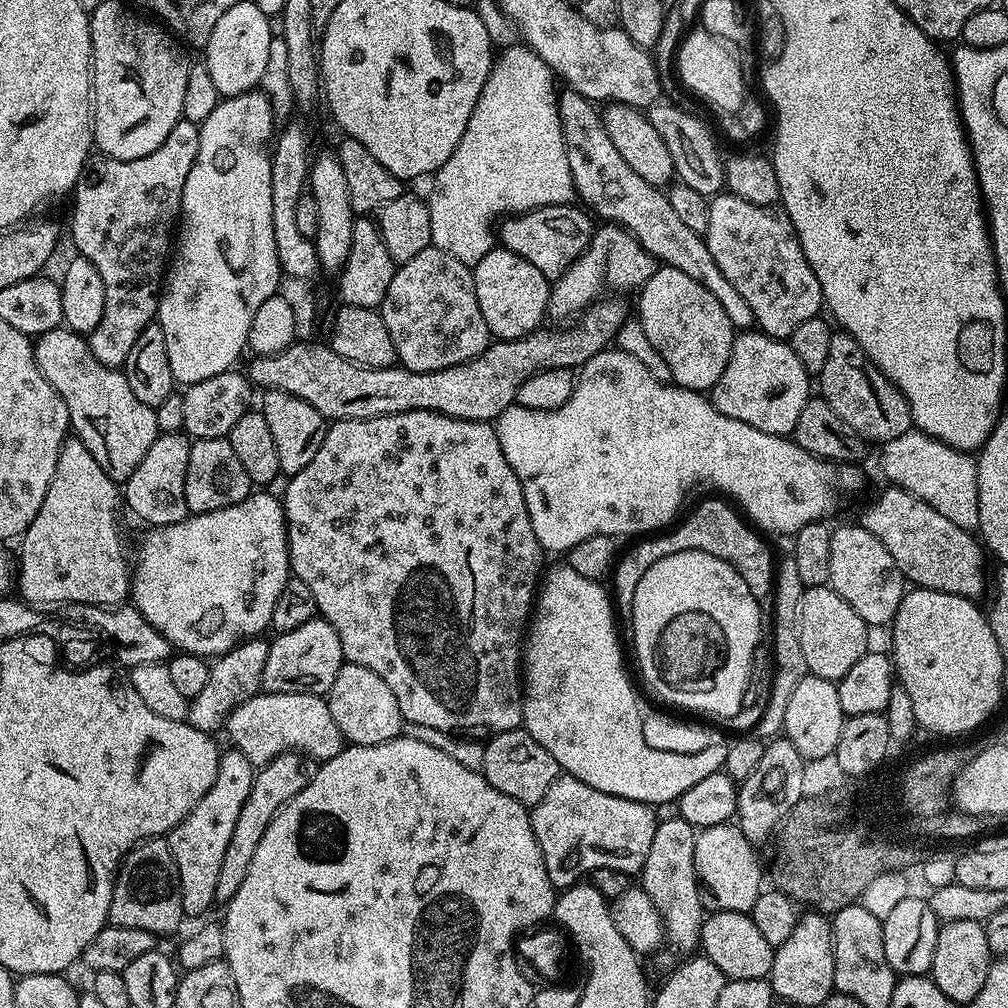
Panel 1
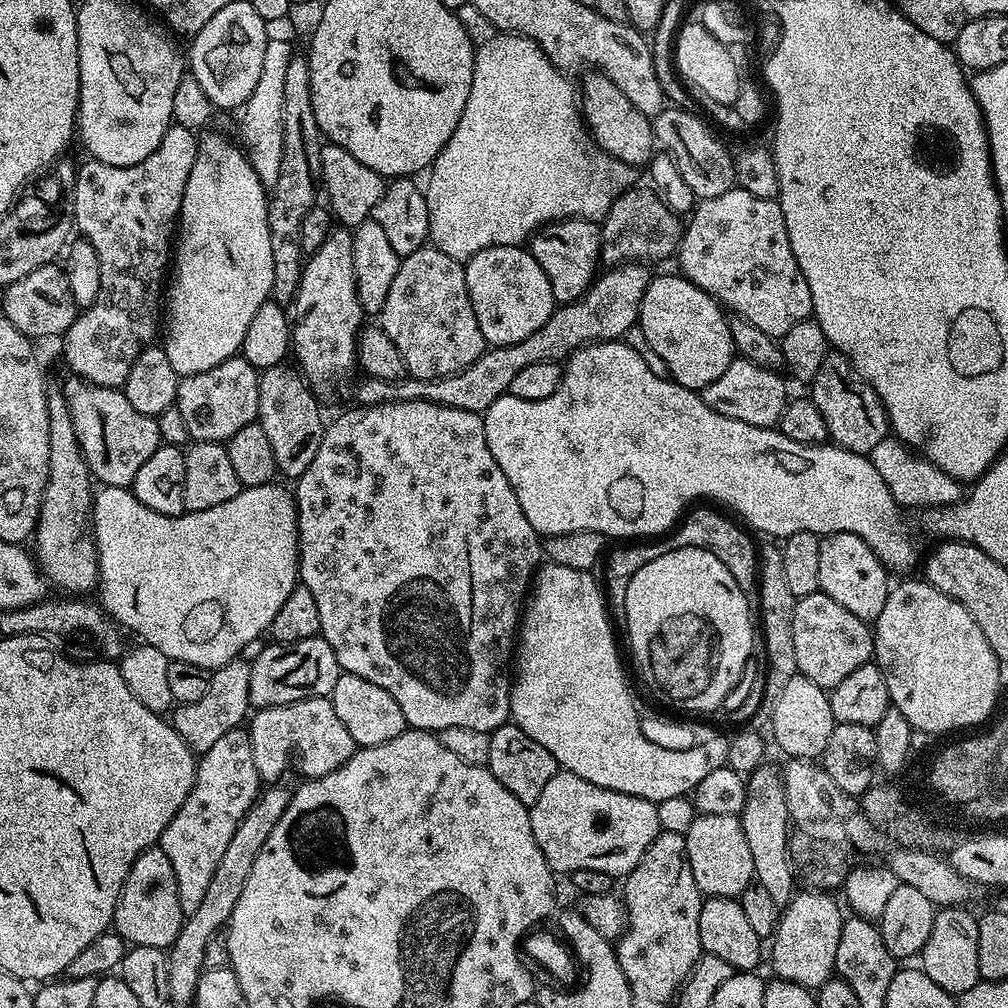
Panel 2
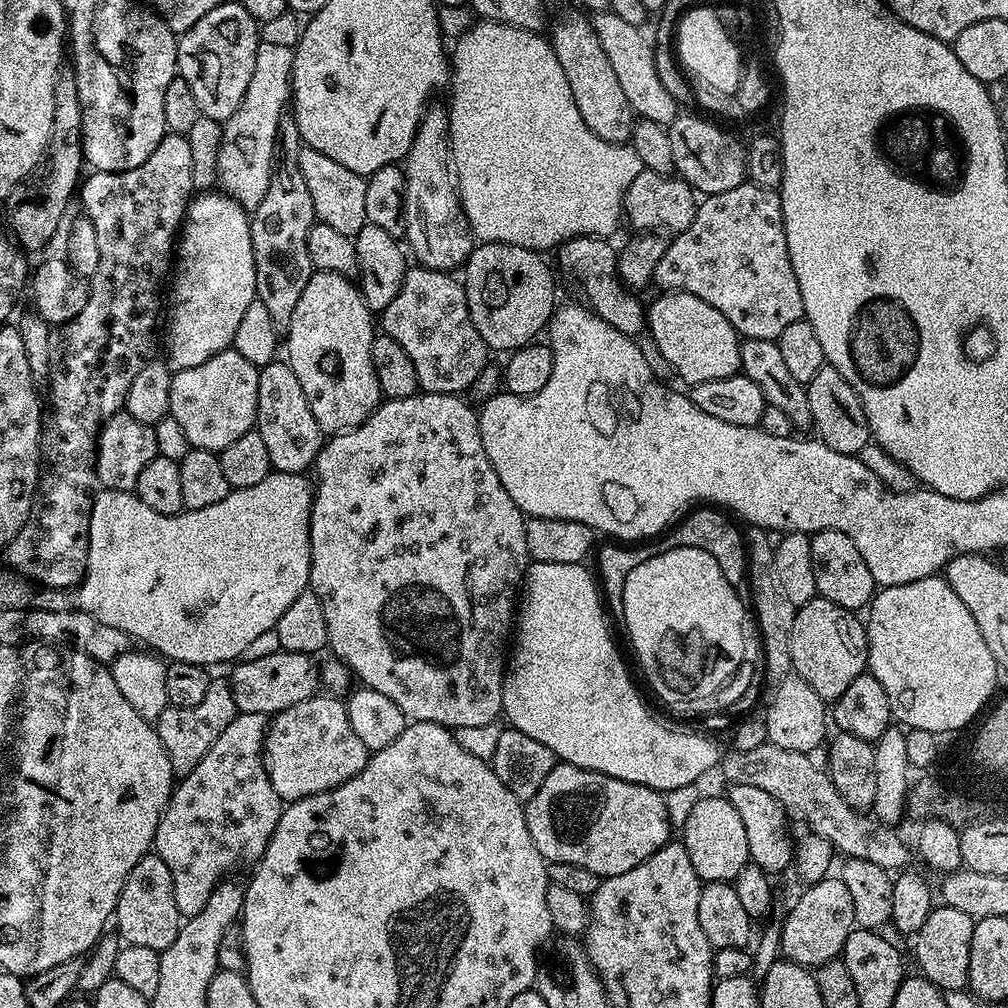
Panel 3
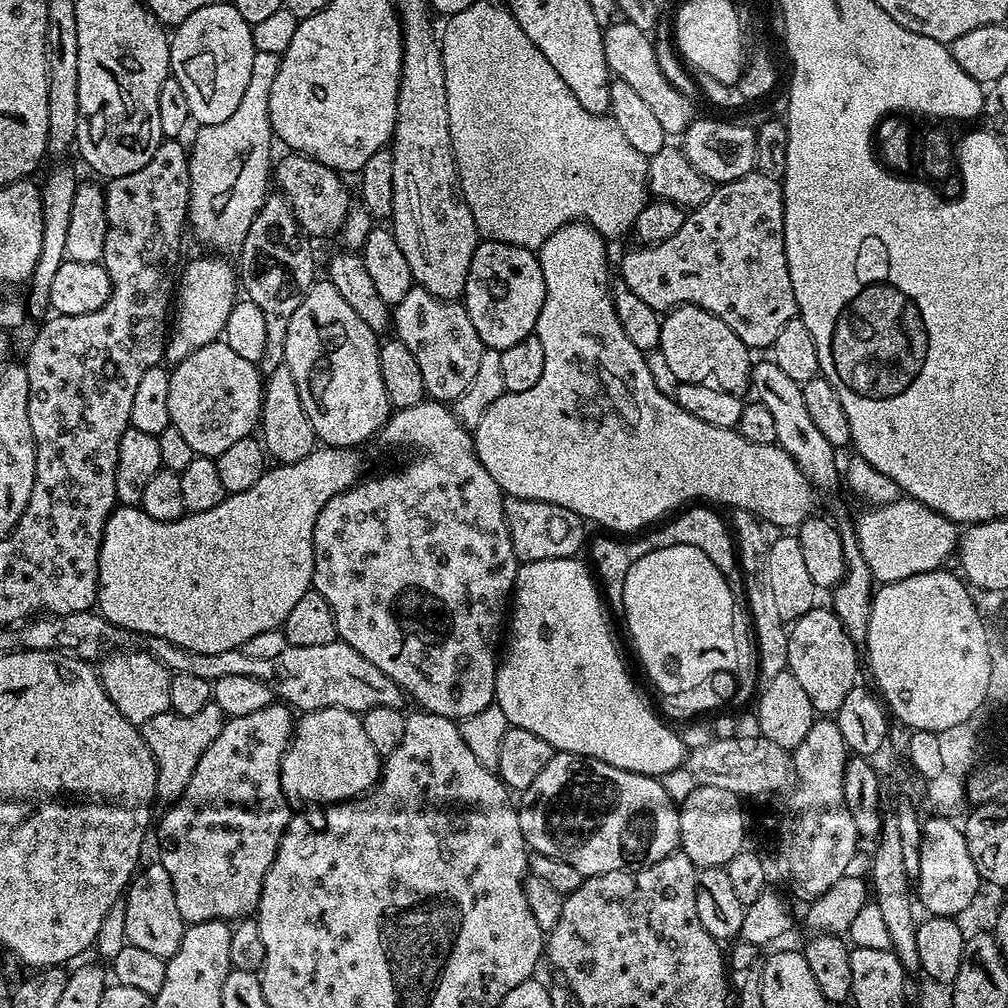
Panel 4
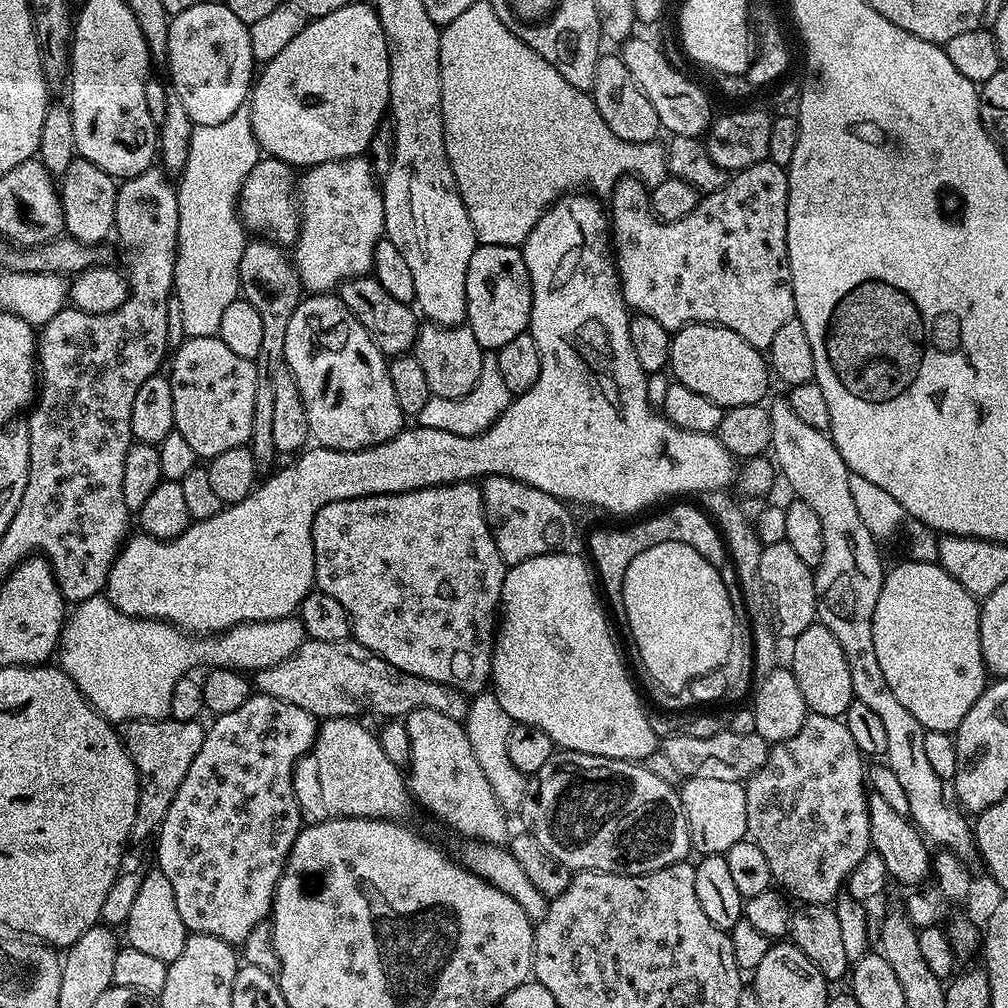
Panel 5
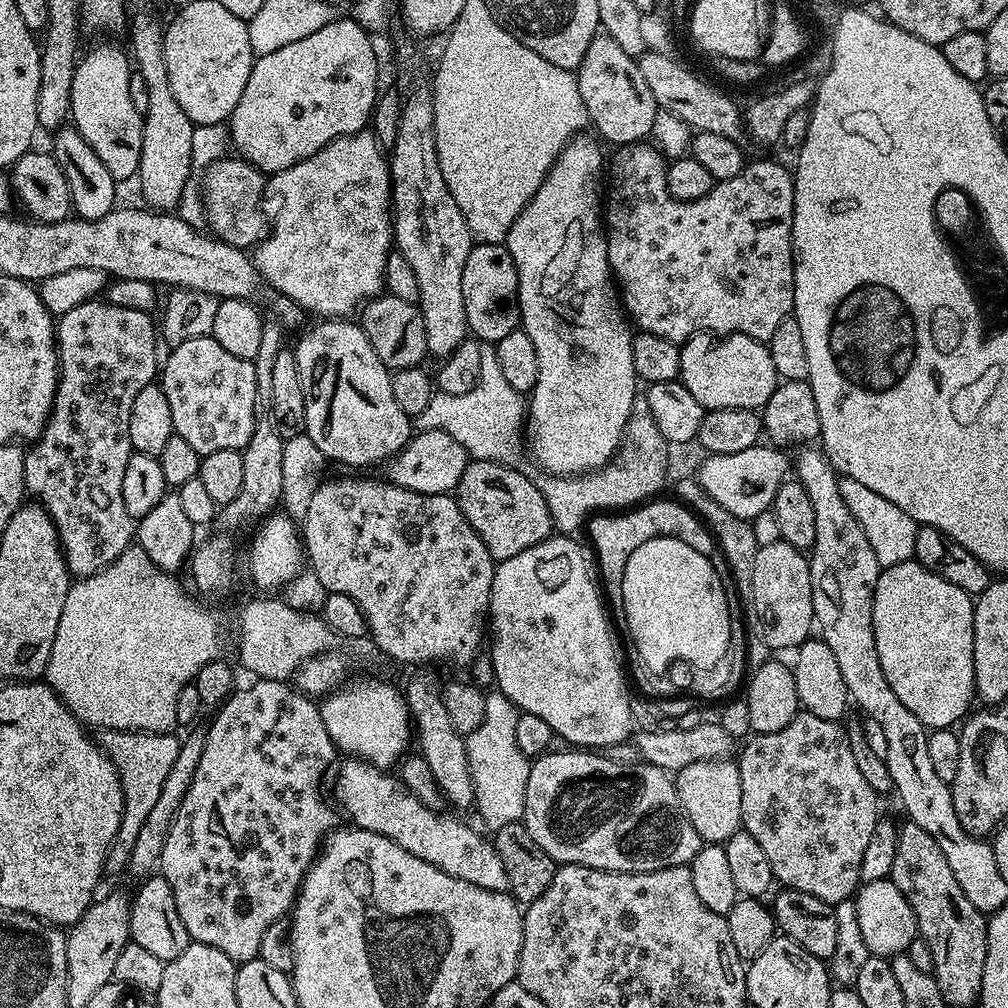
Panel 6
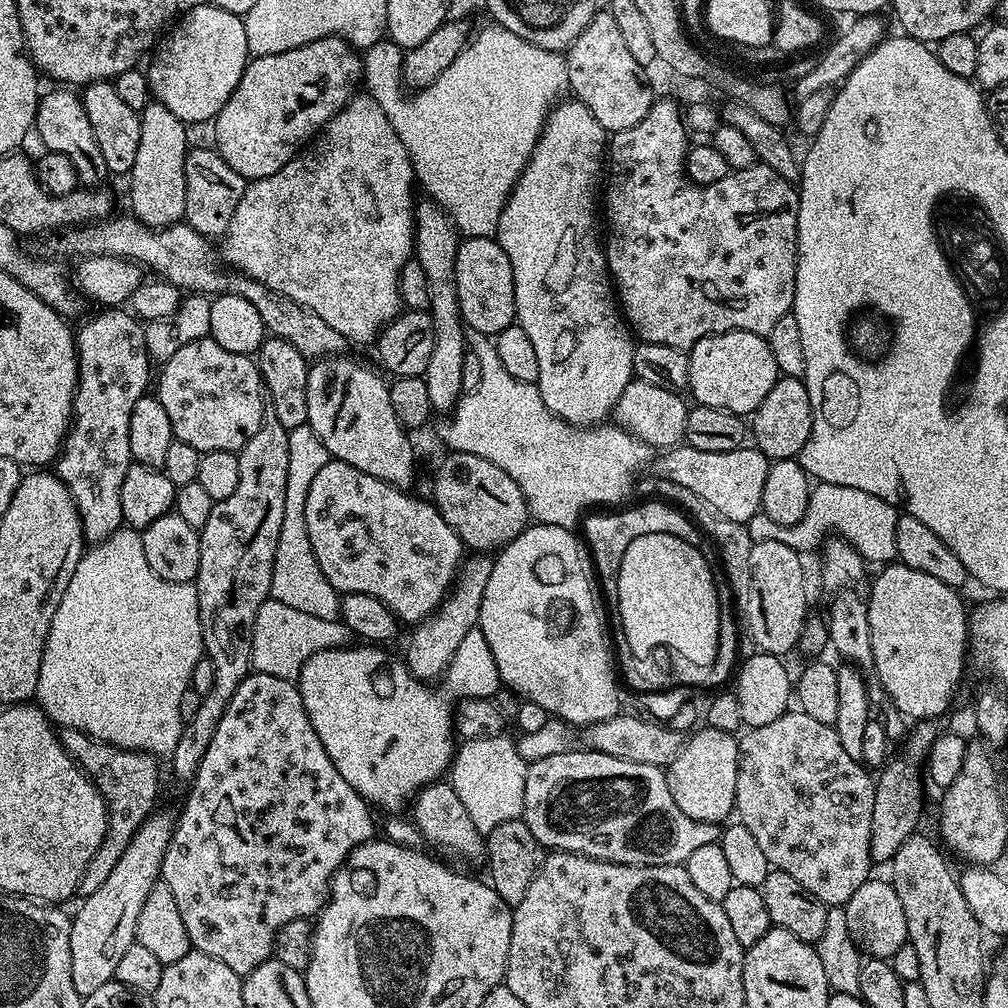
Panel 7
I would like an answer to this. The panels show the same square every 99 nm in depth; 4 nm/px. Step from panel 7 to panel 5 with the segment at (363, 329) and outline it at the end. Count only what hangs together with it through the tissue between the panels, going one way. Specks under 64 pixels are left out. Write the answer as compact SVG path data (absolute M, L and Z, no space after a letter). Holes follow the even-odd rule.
M364 156L322 162L307 169L298 180L300 234L294 245L294 265L300 283L309 293L328 294L341 283L372 271L374 246L384 236L384 194L372 165Z

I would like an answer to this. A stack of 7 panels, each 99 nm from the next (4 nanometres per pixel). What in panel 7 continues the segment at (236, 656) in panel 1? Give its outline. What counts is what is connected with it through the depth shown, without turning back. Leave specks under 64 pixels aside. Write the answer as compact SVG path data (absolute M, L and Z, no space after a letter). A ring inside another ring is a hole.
M60 728L58 735L70 758L95 783L108 807L108 829L102 838L102 846L98 846L94 858L90 858L90 866L86 866L86 874L82 874L78 889L79 895L86 897L94 894L94 890L98 890L98 886L106 882L108 875L114 871L118 858L126 854L126 846L130 846L130 838L134 838L138 826L142 826L144 819L152 815L157 807L160 768L156 765L159 763L155 756L149 756L146 752L127 752L125 748L87 736L77 728Z

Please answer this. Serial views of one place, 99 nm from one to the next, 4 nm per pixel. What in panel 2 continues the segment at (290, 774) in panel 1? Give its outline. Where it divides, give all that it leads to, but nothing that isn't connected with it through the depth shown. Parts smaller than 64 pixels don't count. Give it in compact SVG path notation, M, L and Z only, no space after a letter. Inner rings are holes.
M284 786L265 787L242 818L242 822L238 822L238 830L234 830L234 838L230 838L225 852L222 853L222 859L214 869L214 875L210 877L210 886L206 886L206 894L202 897L202 902L198 902L198 910L187 913L178 938L167 949L170 970L169 1001L173 1005L191 1005L196 996L198 978L205 971L206 942L210 942L210 938L214 938L214 934L221 931L234 914L238 894L242 894L242 886L246 878L250 878L250 870L254 867L254 858L258 858L258 850L262 850L266 838L270 838L270 830L274 830L278 818L282 818L286 806L292 801L292 792L280 787Z

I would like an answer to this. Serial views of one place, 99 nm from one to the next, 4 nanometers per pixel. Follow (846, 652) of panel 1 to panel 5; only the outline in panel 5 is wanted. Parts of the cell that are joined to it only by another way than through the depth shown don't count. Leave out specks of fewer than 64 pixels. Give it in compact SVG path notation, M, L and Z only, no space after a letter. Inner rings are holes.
M817 622L802 630L802 634L798 634L795 640L791 641L790 648L790 667L794 678L798 678L798 690L802 690L802 698L809 713L843 717L854 697L850 666L846 662L846 654L842 654L842 646L838 646L838 638L834 638L834 634L830 634L824 624Z

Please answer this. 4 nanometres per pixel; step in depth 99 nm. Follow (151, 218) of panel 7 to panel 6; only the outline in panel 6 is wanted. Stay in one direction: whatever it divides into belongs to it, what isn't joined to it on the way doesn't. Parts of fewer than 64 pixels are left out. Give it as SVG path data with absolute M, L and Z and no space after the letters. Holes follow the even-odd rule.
M140 4L136 8L136 13L133 11L129 15L126 30L128 34L132 34L132 48L130 47L130 56L134 61L135 67L138 69L138 75L146 81L146 91L148 97L150 97L150 110L146 110L144 115L144 134L140 137L140 171L138 173L138 181L140 180L140 192L144 195L143 203L152 210L172 210L179 205L180 199L184 197L184 191L186 186L193 179L192 171L194 171L194 165L192 162L192 139L194 138L194 125L190 118L186 118L186 110L182 110L182 106L178 106L178 98L174 98L174 90L170 90L170 74L166 74L166 58L164 57L164 29L165 25L160 24L160 16L151 8L148 4Z

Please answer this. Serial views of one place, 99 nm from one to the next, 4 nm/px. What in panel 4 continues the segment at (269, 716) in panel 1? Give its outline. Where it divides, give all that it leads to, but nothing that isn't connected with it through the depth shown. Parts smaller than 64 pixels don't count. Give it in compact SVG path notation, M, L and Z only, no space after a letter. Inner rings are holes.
M323 708L305 712L295 721L292 743L280 759L280 785L289 801L317 800L323 806L331 806L345 800L357 799L380 783L382 757L379 750L370 742L361 713L341 708Z

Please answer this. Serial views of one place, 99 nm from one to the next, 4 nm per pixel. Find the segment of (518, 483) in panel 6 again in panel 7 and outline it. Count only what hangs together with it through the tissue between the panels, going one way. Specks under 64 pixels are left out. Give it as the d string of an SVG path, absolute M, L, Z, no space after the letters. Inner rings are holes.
M465 452L448 454L448 457L441 462L436 477L432 480L432 496L431 499L437 510L458 533L465 549L476 554L495 553L514 538L518 538L518 534L530 524L526 498L522 490L518 490L518 482L514 482L514 478L506 474L506 470L498 470L494 462L486 462L486 458L478 458L478 454L466 454Z

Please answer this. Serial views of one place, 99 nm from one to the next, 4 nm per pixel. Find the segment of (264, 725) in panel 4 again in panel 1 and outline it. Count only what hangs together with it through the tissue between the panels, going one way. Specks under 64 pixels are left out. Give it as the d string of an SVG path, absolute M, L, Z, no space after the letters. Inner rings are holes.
M233 747L221 751L214 786L210 786L210 790L202 794L202 802L198 802L198 806L194 806L194 810L190 810L190 814L186 814L186 818L182 818L182 822L178 822L178 826L174 826L168 833L166 839L178 866L185 917L200 916L214 904L218 870L222 870L222 857L226 854L230 834L234 834L238 814L242 814L246 798L250 798L250 786L255 777L254 765L250 758L246 758L246 754Z

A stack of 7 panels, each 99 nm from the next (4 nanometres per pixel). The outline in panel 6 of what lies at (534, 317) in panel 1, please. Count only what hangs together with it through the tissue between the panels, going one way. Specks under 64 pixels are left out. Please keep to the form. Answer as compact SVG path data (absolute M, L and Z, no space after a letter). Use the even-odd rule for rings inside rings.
M477 243L466 258L466 267L462 270L462 298L466 302L466 318L469 333L481 342L495 342L506 338L506 334L517 331L520 324L520 306L517 303L518 270L510 250L504 244Z

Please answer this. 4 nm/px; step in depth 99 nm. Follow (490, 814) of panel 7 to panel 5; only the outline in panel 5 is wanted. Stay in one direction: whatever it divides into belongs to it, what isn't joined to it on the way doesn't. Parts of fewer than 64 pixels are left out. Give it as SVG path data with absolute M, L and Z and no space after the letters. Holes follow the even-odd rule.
M495 691L477 692L469 699L468 713L462 721L466 730L466 738L470 738L470 750L474 750L474 758L478 758L478 766L482 766L482 774L486 774L486 782L494 790L498 802L509 814L519 813L524 806L524 795L528 789L529 777L514 762L510 762L510 754L506 751L506 742L510 739L513 721L506 710L502 710L502 702L498 702Z

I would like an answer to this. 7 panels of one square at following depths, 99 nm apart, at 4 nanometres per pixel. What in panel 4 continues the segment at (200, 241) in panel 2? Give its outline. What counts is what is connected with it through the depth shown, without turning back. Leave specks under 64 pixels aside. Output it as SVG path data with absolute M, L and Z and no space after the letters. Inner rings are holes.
M227 259L192 260L183 265L178 276L178 304L180 300L180 321L171 325L168 339L164 346L164 360L169 365L182 362L198 346L206 346L210 342L221 339L226 318L230 318L230 310L237 302L238 276L227 264Z

